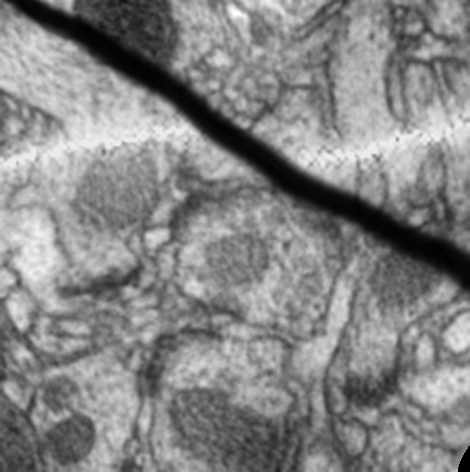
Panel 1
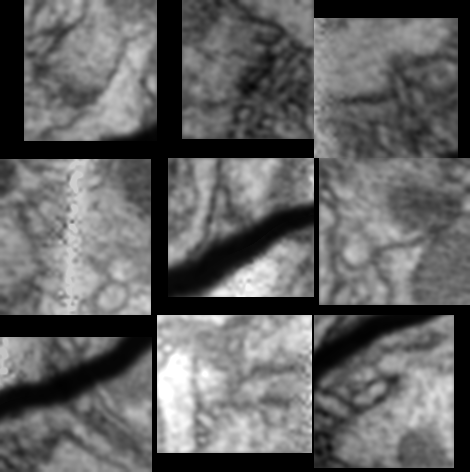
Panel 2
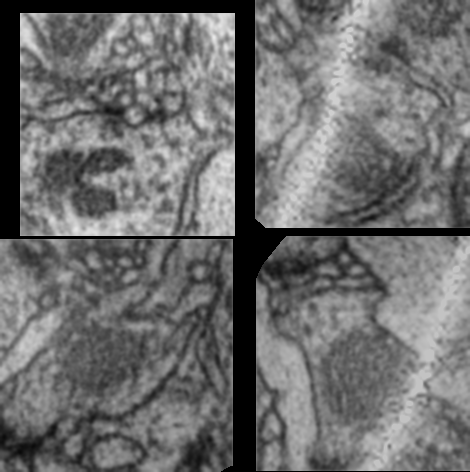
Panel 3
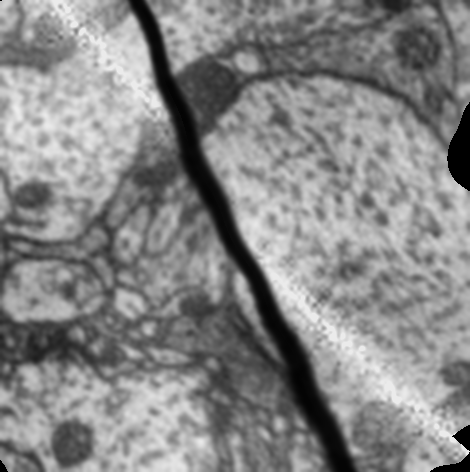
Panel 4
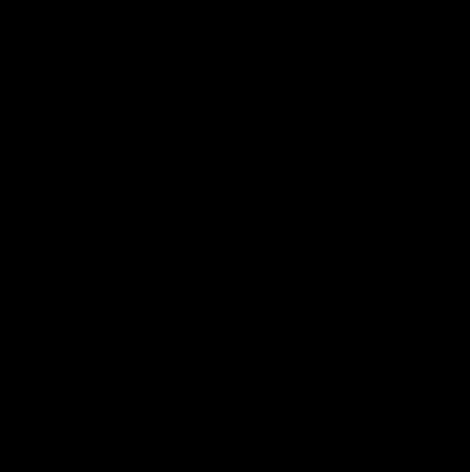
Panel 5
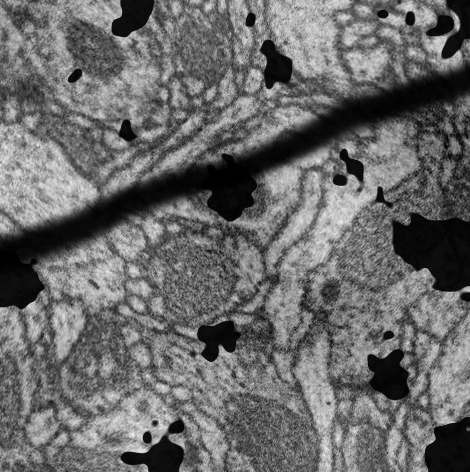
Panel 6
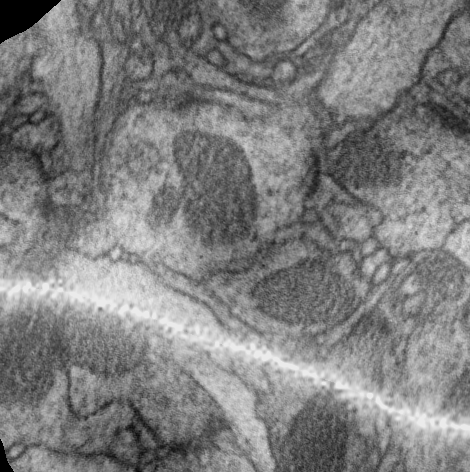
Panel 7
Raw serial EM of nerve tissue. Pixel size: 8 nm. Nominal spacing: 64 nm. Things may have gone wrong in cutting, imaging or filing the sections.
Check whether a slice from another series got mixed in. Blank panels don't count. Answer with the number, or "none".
4

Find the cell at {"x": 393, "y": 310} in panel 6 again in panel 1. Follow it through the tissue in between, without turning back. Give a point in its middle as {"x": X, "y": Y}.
{"x": 411, "y": 274}

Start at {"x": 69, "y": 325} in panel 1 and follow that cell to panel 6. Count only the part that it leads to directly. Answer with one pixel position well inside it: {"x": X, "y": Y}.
{"x": 130, "y": 336}

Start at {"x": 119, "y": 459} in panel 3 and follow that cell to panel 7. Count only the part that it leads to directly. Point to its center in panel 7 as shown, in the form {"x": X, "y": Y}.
{"x": 78, "y": 439}

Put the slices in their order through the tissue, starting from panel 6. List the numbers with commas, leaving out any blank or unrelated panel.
6, 7, 2, 1, 3

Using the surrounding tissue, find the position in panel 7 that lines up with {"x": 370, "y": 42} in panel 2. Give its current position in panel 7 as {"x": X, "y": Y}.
{"x": 58, "y": 55}

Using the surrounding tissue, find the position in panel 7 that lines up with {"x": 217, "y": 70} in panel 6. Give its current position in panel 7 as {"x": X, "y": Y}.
{"x": 162, "y": 31}

